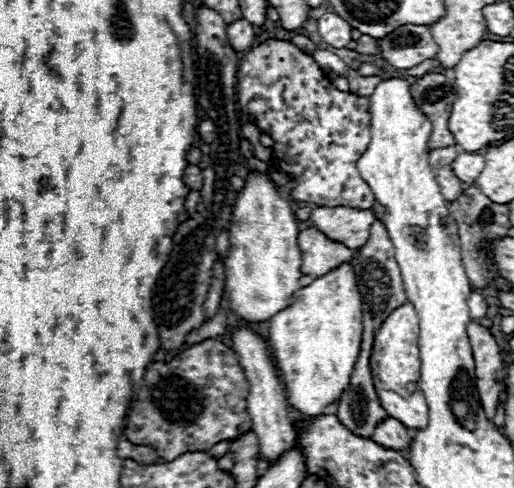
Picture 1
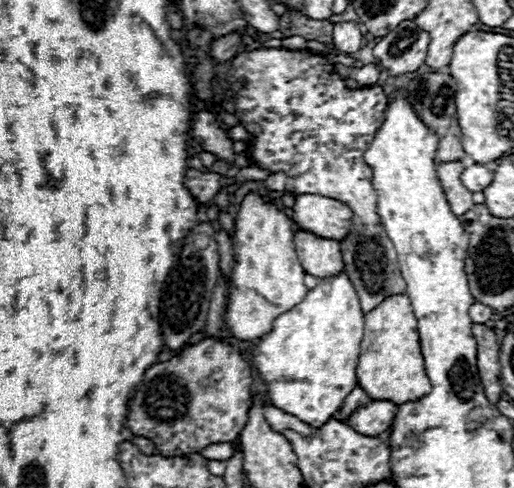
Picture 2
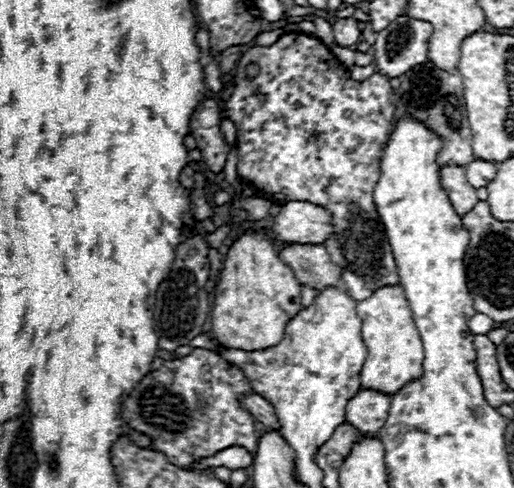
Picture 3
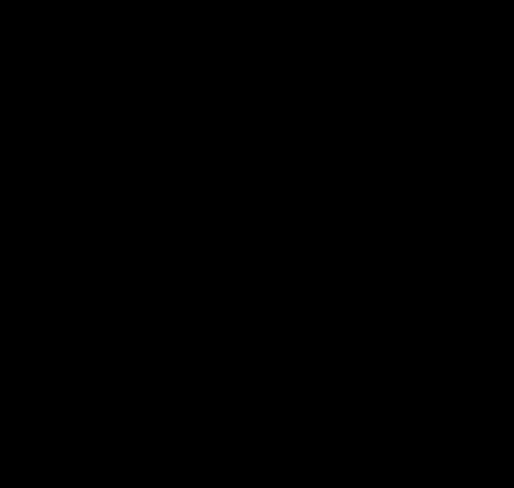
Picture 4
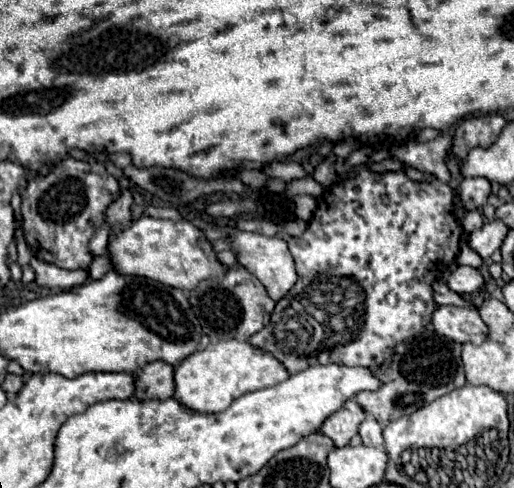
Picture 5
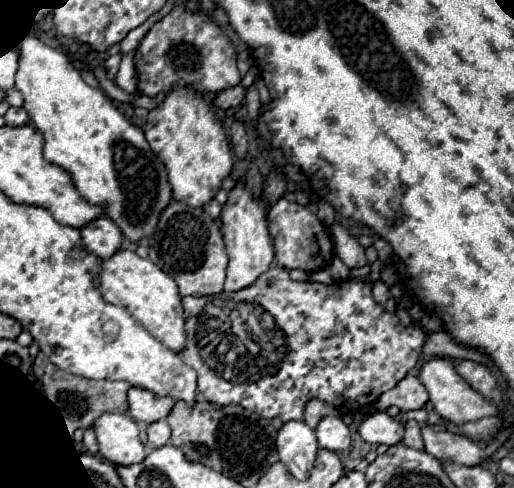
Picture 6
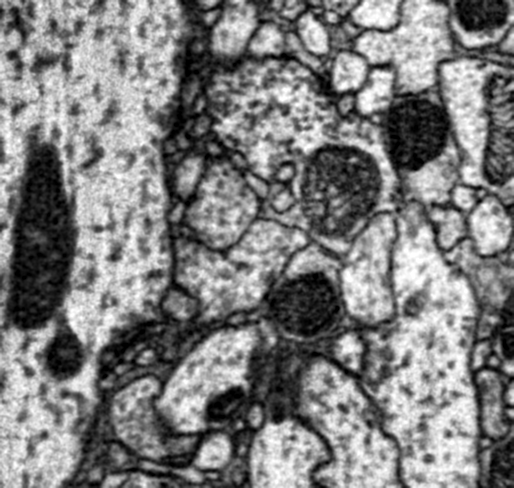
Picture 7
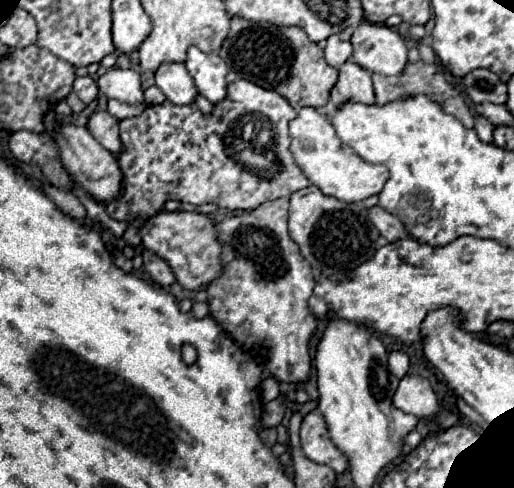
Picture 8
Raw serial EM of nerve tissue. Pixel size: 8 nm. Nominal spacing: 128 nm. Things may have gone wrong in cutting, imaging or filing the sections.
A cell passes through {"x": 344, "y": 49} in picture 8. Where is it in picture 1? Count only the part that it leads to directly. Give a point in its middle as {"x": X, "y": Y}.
{"x": 468, "y": 165}

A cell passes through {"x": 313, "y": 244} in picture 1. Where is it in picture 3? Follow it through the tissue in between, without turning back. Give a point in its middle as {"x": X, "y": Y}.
{"x": 312, "y": 265}

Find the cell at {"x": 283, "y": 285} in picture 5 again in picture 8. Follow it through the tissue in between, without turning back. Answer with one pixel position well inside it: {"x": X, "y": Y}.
{"x": 261, "y": 299}

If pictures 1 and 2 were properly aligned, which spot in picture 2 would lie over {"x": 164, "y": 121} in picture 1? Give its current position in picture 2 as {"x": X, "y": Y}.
{"x": 156, "y": 121}

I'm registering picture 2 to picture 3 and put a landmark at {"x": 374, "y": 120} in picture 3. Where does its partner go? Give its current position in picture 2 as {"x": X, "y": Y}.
{"x": 373, "y": 126}

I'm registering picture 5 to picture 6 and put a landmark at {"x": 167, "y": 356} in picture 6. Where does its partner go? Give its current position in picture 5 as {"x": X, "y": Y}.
{"x": 303, "y": 381}

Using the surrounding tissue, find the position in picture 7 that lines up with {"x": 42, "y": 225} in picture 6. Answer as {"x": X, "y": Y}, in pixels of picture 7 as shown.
{"x": 388, "y": 416}

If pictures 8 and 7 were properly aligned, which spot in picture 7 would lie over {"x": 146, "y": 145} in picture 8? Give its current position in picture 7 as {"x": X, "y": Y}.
{"x": 277, "y": 96}

